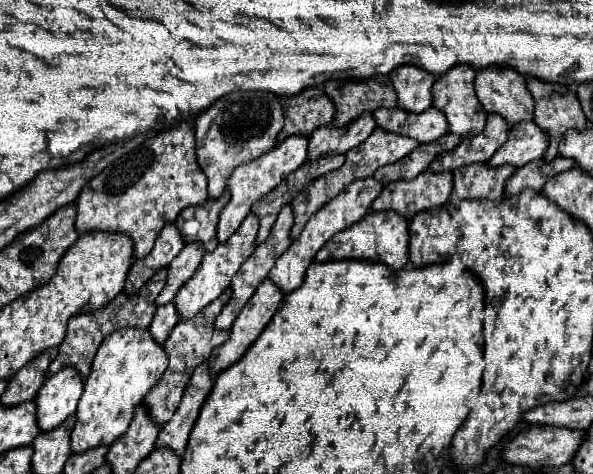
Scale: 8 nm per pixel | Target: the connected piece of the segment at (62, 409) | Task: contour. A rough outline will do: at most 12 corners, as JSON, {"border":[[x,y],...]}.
{"border":[[65,367],[35,397],[37,423],[51,431],[73,415],[83,377]]}

